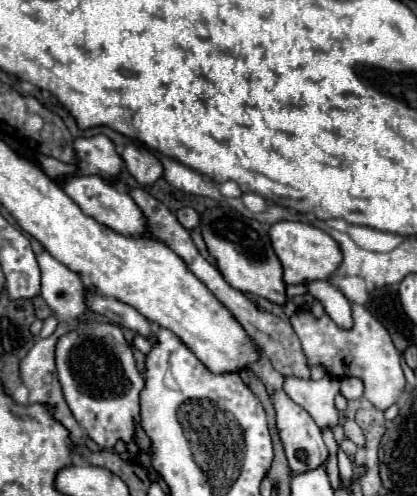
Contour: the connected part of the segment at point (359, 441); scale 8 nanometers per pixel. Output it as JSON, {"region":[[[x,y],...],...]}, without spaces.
{"region":[[[346,418],[346,420],[342,422],[342,428],[344,428],[344,434],[346,434],[356,446],[362,446],[362,444],[364,444],[364,434],[362,434],[362,430],[358,428],[358,424],[356,424],[354,420]]]}

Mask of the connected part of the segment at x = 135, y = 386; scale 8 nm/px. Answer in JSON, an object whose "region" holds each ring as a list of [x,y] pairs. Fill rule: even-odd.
{"region":[[[90,322],[88,328],[64,334],[56,344],[56,370],[76,422],[100,448],[112,450],[116,440],[130,442],[134,438],[134,422],[140,418],[138,396],[144,388],[144,378],[136,370],[132,348],[116,324]]]}

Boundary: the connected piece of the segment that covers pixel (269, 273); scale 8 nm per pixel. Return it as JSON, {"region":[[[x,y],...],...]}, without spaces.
{"region":[[[216,206],[206,208],[200,214],[200,230],[210,256],[214,258],[218,270],[232,288],[244,294],[266,298],[274,304],[286,302],[286,284],[282,280],[280,260],[276,258],[270,246],[270,238],[258,220],[240,216],[240,212],[236,212],[234,208]]]}

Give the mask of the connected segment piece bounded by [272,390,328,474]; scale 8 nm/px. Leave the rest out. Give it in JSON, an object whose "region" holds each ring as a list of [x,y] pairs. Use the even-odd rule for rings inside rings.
{"region":[[[276,390],[274,396],[272,396],[272,400],[274,400],[274,410],[276,410],[278,434],[282,438],[282,444],[284,444],[284,450],[286,450],[286,458],[288,458],[290,470],[294,474],[298,474],[298,472],[304,472],[308,468],[318,468],[322,462],[326,462],[328,448],[326,448],[326,444],[322,440],[322,432],[316,426],[314,418],[302,406],[296,406],[296,402],[292,402],[284,394],[284,390]]]}

